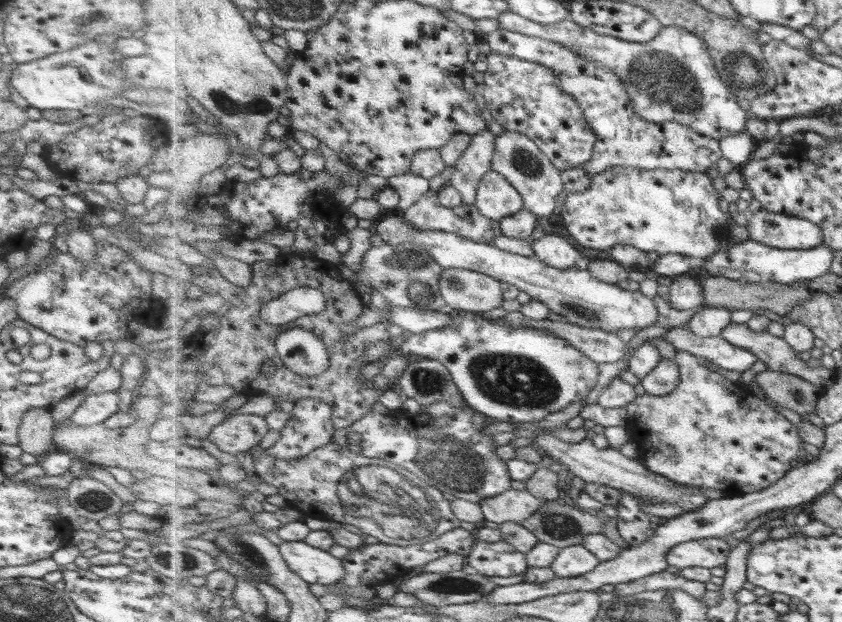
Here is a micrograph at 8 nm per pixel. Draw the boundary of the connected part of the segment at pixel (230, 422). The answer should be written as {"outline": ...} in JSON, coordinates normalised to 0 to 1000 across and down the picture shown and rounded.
{"outline":[[[305,666],[274,667],[262,683],[253,688],[247,704],[268,730],[281,732],[302,725],[317,701],[319,682]]]}

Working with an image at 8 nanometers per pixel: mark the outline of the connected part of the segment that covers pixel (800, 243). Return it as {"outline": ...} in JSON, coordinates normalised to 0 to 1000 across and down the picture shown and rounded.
{"outline":[[[905,333],[893,344],[887,367],[892,386],[918,399],[947,404],[979,392],[974,363],[932,344],[913,341]]]}

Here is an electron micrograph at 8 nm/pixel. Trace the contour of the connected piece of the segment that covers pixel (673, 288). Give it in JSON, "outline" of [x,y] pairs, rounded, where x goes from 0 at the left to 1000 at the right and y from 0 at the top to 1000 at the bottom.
{"outline":[[[816,441],[800,447],[795,461],[795,487],[804,500],[835,495],[837,492],[835,457]]]}

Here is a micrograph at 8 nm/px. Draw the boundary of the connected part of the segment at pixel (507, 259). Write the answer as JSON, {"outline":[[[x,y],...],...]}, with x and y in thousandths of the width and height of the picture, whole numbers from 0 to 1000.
{"outline":[[[475,344],[450,355],[445,375],[464,395],[474,395],[482,389],[504,395],[527,434],[562,434],[612,460],[616,468],[626,471],[631,481],[647,489],[654,502],[691,527],[719,531],[732,537],[734,531],[740,529],[761,531],[776,524],[783,514],[778,486],[771,482],[766,473],[761,473],[759,466],[745,468],[734,458],[709,450],[698,432],[692,436],[684,431],[662,432],[651,428],[638,413],[599,404],[582,391],[564,389],[562,384],[536,373],[500,370],[488,362],[481,347]]]}

